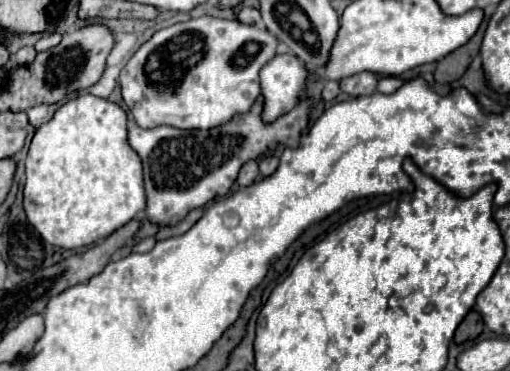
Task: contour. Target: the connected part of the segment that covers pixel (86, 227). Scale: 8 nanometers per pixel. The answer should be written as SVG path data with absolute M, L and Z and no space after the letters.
M82 95L82 97L76 97L68 103L64 103L56 113L54 117L44 123L32 143L30 143L30 149L28 149L28 157L26 157L26 185L24 185L24 209L26 209L26 217L30 221L30 225L42 235L44 241L56 245L56 247L62 247L62 249L80 249L80 247L86 247L86 245L92 245L104 237L108 237L110 233L114 233L116 229L120 229L122 225L126 225L128 221L132 221L144 207L146 207L146 195L144 195L144 179L142 179L142 163L140 163L140 155L136 155L136 151L132 151L130 143L128 143L128 137L126 137L126 113L116 105L116 103L110 103L106 99L100 99L100 97L94 97L94 95Z

